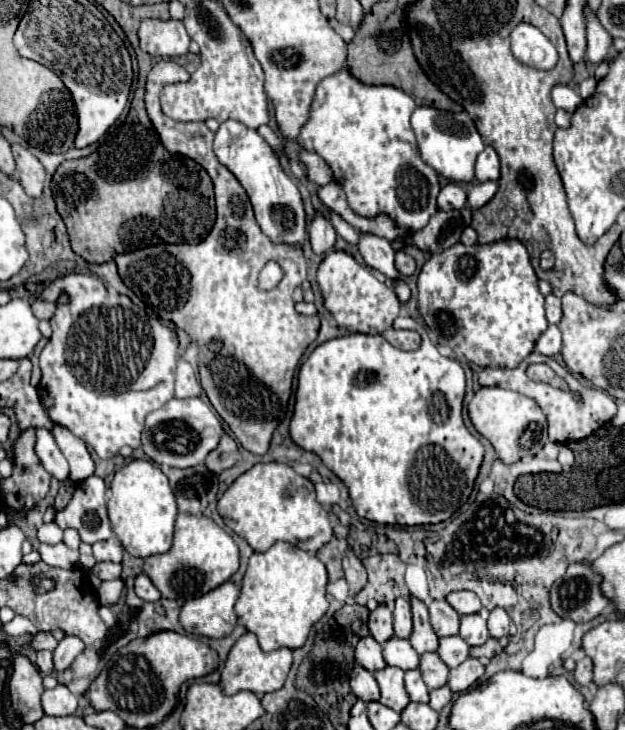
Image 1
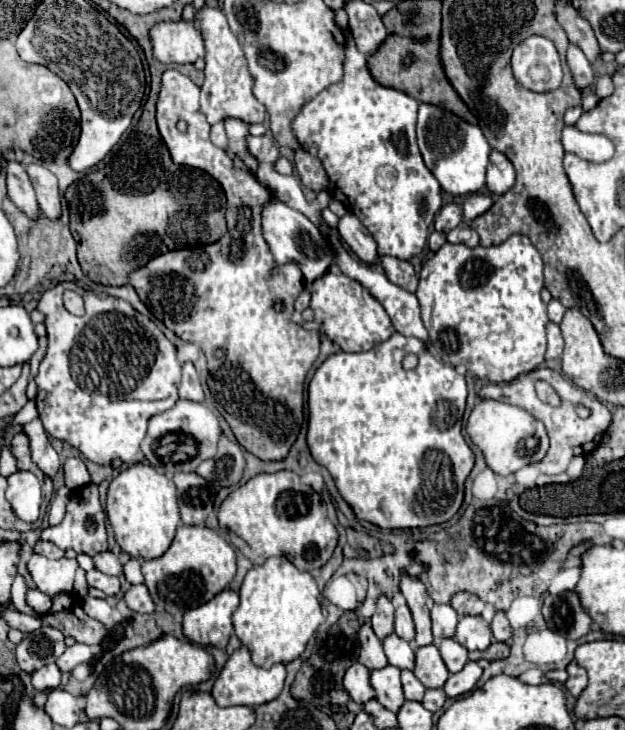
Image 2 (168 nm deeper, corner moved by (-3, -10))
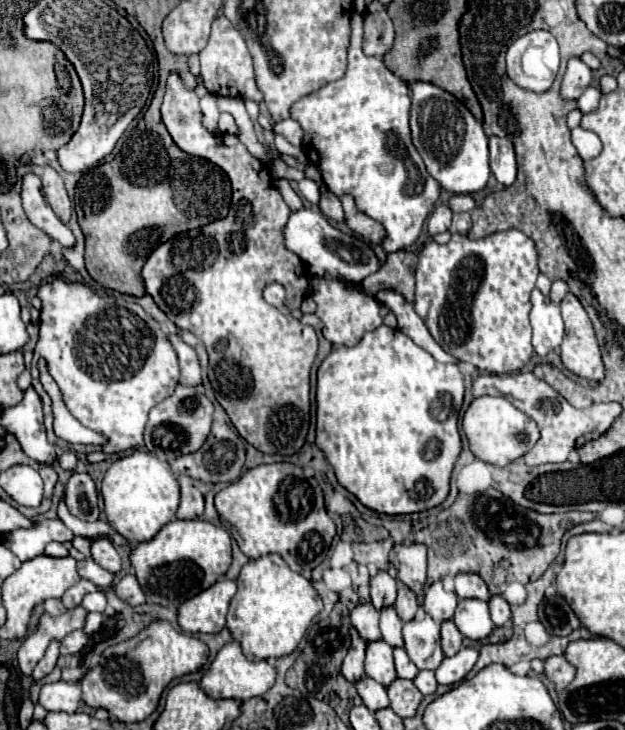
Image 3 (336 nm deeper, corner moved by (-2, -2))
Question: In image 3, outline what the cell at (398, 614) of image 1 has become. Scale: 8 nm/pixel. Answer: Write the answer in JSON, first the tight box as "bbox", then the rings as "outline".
{"bbox":[394,585,418,621],"outline":[[[400,585],[398,587],[398,599],[394,603],[394,609],[398,613],[398,617],[402,621],[410,621],[416,617],[416,611],[418,611],[418,601],[416,601],[416,595],[406,587],[406,585]]]}

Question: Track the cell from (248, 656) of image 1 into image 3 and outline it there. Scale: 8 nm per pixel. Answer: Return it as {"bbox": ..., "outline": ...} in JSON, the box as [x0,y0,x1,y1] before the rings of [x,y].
{"bbox":[200,641,276,701],"outline":[[[230,641],[226,643],[216,659],[212,661],[210,669],[206,671],[206,675],[202,677],[200,681],[200,687],[204,689],[204,693],[212,699],[238,699],[238,701],[246,701],[246,699],[252,699],[252,697],[258,697],[258,695],[264,695],[276,681],[276,667],[268,661],[258,661],[258,663],[252,663],[244,657],[242,653],[242,647],[238,641]]]}

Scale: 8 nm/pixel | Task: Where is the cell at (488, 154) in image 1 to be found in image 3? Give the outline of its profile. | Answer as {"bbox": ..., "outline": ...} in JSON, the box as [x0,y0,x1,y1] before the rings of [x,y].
{"bbox":[490,137,516,185],"outline":[[[490,137],[490,169],[498,183],[512,185],[516,179],[516,155],[510,139]]]}

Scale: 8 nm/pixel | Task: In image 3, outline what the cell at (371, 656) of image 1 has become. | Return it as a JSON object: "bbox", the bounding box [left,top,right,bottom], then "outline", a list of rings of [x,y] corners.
{"bbox":[350,603,382,643],"outline":[[[362,603],[356,605],[356,609],[350,613],[350,617],[352,617],[352,627],[358,631],[358,635],[366,643],[382,639],[380,629],[378,629],[378,617],[380,617],[380,613],[370,603],[368,605],[362,605]]]}

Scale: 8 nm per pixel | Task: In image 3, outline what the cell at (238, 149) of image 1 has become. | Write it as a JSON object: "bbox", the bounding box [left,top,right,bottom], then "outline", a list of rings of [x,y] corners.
{"bbox":[284,209,380,283],"outline":[[[298,209],[288,215],[284,227],[284,245],[288,251],[294,251],[302,259],[312,275],[320,277],[338,277],[348,283],[360,283],[380,267],[374,251],[364,241],[338,231],[320,211],[312,209]]]}

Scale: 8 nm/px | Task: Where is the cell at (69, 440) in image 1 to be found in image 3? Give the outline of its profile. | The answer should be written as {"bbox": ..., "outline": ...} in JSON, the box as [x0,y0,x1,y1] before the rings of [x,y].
{"bbox":[58,451,78,471],"outline":[[[64,451],[60,457],[58,457],[58,463],[62,469],[66,471],[76,471],[76,465],[78,465],[78,457],[74,451]]]}

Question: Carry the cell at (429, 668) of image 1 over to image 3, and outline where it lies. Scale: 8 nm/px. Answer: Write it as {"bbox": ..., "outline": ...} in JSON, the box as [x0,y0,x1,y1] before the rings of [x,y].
{"bbox":[404,615,444,671],"outline":[[[420,615],[404,625],[406,653],[418,669],[436,671],[444,659],[440,647],[440,625],[428,615]]]}

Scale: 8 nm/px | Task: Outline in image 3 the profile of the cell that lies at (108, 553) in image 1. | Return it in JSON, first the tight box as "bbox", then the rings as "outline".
{"bbox":[92,537,120,573],"outline":[[[96,537],[94,543],[92,543],[92,559],[108,569],[110,573],[118,573],[120,571],[120,555],[116,551],[116,547],[112,545],[110,539],[106,537]]]}

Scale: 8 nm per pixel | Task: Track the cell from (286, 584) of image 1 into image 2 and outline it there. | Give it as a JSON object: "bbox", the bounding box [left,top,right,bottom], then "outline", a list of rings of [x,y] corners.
{"bbox":[233,557,325,669],"outline":[[[269,557],[261,567],[249,569],[239,595],[241,603],[233,613],[235,635],[249,649],[253,663],[263,669],[297,659],[309,637],[325,621],[315,579],[299,571],[287,557]]]}

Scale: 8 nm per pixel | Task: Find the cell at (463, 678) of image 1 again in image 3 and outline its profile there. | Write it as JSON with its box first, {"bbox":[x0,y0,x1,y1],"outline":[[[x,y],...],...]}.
{"bbox":[436,647,478,685],"outline":[[[464,647],[454,657],[444,657],[442,665],[436,669],[436,679],[440,685],[454,685],[460,683],[476,665],[478,649]]]}

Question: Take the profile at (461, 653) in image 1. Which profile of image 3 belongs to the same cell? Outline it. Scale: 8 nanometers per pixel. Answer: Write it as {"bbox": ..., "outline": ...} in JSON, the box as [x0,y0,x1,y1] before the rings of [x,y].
{"bbox":[442,621,462,657],"outline":[[[454,621],[442,623],[442,649],[446,657],[454,657],[462,649],[462,633],[454,625]]]}

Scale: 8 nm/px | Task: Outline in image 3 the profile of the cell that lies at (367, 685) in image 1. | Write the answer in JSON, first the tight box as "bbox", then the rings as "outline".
{"bbox":[342,629,366,683],"outline":[[[352,629],[352,645],[350,645],[350,651],[342,663],[342,675],[344,675],[344,679],[350,679],[350,683],[358,683],[358,679],[362,679],[364,655],[366,655],[366,643]]]}

